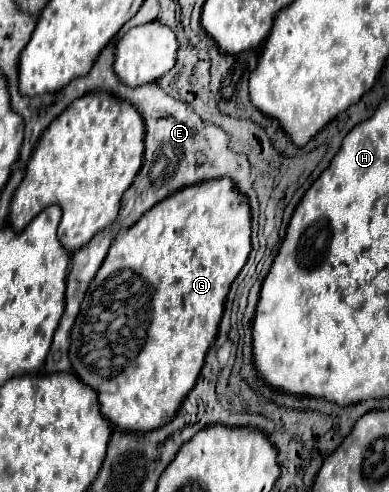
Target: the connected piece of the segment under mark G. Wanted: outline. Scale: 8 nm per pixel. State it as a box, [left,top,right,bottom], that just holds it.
[69,178,251,432]

